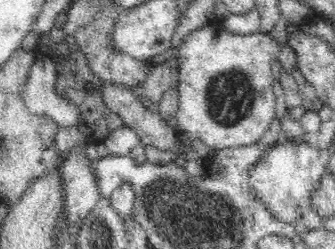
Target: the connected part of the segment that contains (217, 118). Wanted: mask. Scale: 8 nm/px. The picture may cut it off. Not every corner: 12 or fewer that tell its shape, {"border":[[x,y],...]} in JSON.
{"border":[[220,19],[177,47],[179,133],[216,150],[274,121],[270,34]]}

